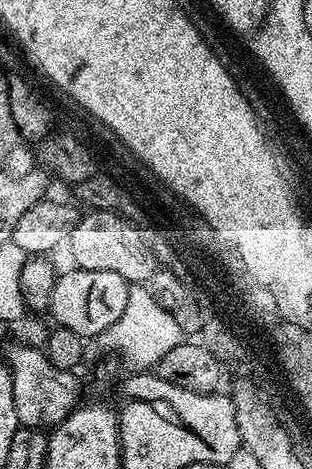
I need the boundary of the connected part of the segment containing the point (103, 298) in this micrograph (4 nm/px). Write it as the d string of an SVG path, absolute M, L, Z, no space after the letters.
M71 267L71 272L66 272L57 277L52 286L52 298L48 316L59 328L72 330L72 334L83 338L101 337L103 332L109 332L110 327L124 314L124 306L128 302L131 283L120 274L112 274L112 270L84 270Z

